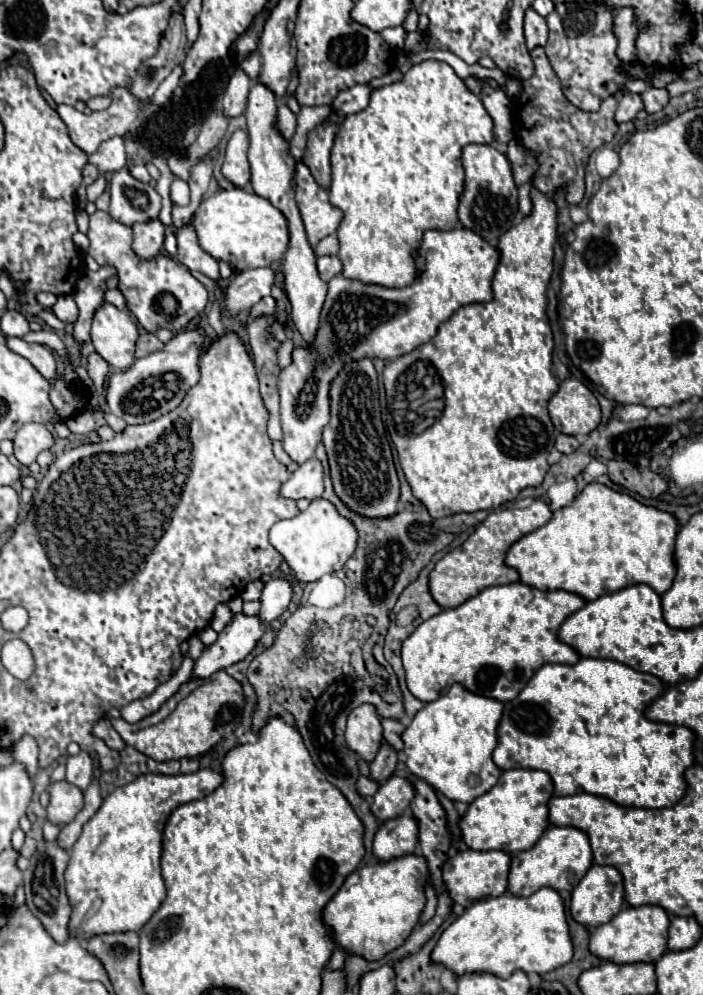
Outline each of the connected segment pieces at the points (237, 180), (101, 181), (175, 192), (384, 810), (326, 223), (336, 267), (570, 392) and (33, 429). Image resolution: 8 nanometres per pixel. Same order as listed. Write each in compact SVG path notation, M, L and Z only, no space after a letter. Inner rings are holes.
M236 131L226 147L226 159L222 165L222 173L236 187L246 187L250 181L250 165L248 165L248 133Z
M100 175L90 187L88 187L88 201L96 201L98 195L102 195L106 189L106 179Z
M174 177L172 185L170 185L170 199L174 199L176 205L188 205L190 191L188 191L188 183L184 179Z
M392 775L380 789L376 791L372 799L372 813L384 821L392 817L400 817L402 813L408 813L410 803L416 795L416 789L412 787L410 779ZM406 809L406 811L404 811Z
M300 161L296 165L296 203L306 227L306 235L312 247L316 247L324 237L336 233L342 211L328 201L328 191L316 185L314 177Z
M326 255L326 257L318 257L318 271L320 271L320 277L324 281L330 281L332 277L340 275L342 273L342 263L338 257L334 255Z
M566 379L548 403L554 427L564 435L588 435L600 423L600 405L578 379Z
M26 423L14 437L14 455L22 465L36 461L36 455L54 445L52 433L42 423Z

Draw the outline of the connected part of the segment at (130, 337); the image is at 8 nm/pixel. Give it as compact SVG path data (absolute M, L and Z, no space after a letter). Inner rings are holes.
M104 303L94 315L90 335L96 353L114 371L128 371L132 367L138 325L130 311L120 311L112 303Z

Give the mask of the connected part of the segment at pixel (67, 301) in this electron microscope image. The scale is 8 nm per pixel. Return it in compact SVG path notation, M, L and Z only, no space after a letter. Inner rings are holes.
M70 295L58 297L58 303L52 307L52 311L64 323L76 323L76 319L78 319L78 307Z

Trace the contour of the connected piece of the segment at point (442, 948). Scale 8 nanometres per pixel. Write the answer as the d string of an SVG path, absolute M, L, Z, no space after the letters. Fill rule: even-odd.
M542 887L530 897L514 897L510 893L488 897L472 903L442 933L432 951L432 961L446 965L454 975L462 973L494 973L510 977L512 971L548 973L572 959L572 937L566 921L562 897L552 887Z

